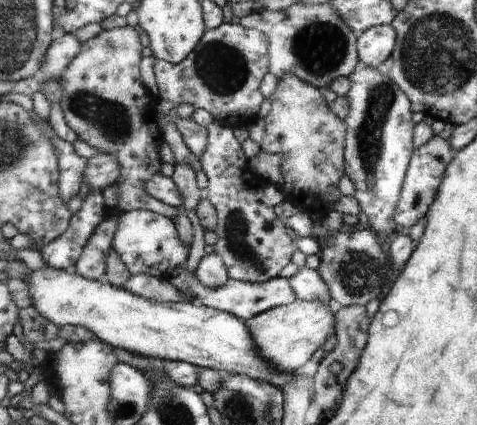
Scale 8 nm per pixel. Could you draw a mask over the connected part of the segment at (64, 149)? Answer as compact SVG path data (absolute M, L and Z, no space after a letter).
M54 133L51 140L55 143L55 152L59 155L61 181L59 193L62 193L62 199L67 203L70 197L78 194L89 161L80 156L70 142L57 137Z

